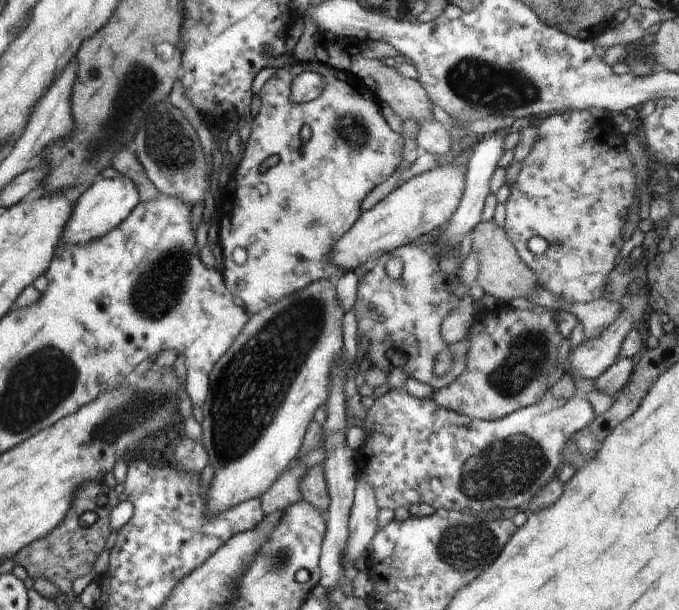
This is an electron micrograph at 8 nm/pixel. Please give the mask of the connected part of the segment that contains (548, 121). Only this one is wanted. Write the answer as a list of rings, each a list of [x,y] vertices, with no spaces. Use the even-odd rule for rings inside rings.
[[[578,110],[570,112],[558,112],[549,115],[545,118],[542,123],[535,127],[536,130],[536,140],[533,144],[531,151],[521,162],[521,168],[516,181],[510,184],[510,194],[507,198],[506,204],[506,218],[504,224],[504,232],[506,236],[512,240],[516,252],[520,260],[532,270],[536,272],[538,276],[538,284],[550,290],[554,296],[560,296],[564,298],[566,302],[580,302],[588,303],[590,301],[600,299],[603,296],[606,280],[608,278],[609,272],[616,264],[616,257],[620,254],[620,249],[622,248],[624,238],[622,238],[622,228],[626,223],[628,216],[628,208],[634,202],[634,194],[636,191],[636,173],[634,172],[634,163],[630,151],[625,146],[625,138],[616,134],[613,130],[614,122],[611,121],[610,124],[602,124],[600,126],[596,118],[590,114],[588,110]],[[532,236],[540,236],[548,242],[548,247],[546,251],[540,255],[532,253],[528,249],[528,240]]]

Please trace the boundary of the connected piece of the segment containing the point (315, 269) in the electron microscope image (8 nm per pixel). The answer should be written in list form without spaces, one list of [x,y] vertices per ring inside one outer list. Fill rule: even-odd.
[[[291,60],[284,66],[280,67],[270,79],[266,81],[262,89],[260,90],[260,110],[258,110],[258,115],[253,119],[251,126],[251,134],[247,140],[247,145],[243,152],[243,157],[241,161],[237,164],[237,168],[234,172],[231,172],[229,180],[234,180],[236,182],[236,192],[232,195],[228,188],[228,182],[225,187],[219,189],[221,192],[221,202],[219,207],[219,214],[217,216],[218,221],[218,232],[217,236],[219,238],[219,243],[221,246],[222,254],[224,256],[224,267],[222,271],[224,286],[228,288],[228,292],[234,297],[240,298],[243,302],[243,308],[247,311],[250,316],[253,314],[258,314],[264,308],[272,306],[278,300],[282,300],[284,296],[290,296],[294,292],[306,288],[308,284],[316,282],[318,279],[333,279],[336,281],[339,277],[345,274],[344,270],[336,268],[336,264],[332,264],[330,260],[330,252],[334,248],[334,244],[344,236],[352,228],[352,225],[360,218],[361,211],[360,206],[362,206],[362,200],[378,186],[382,184],[388,176],[390,176],[396,168],[402,162],[402,156],[404,152],[403,137],[401,134],[396,133],[388,125],[386,119],[382,115],[382,102],[376,96],[360,76],[355,76],[351,72],[344,72],[338,70],[334,67],[330,67],[326,63],[321,63],[320,61],[312,62],[298,62],[296,60]],[[304,71],[314,71],[321,74],[326,82],[325,88],[322,90],[319,97],[314,100],[305,103],[294,103],[290,100],[292,86],[292,80],[298,76],[298,74]],[[271,156],[278,156],[278,162],[274,166],[270,166],[266,172],[260,172],[259,168],[261,164]],[[236,246],[246,249],[247,260],[243,265],[239,265],[232,259],[232,252]]]

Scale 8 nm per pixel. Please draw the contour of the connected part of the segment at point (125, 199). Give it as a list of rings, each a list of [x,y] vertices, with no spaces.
[[[124,175],[112,179],[99,178],[74,202],[72,216],[62,232],[61,240],[70,246],[72,244],[84,246],[84,244],[90,244],[94,240],[100,240],[102,236],[122,224],[122,221],[128,218],[132,209],[140,201],[136,184],[130,178],[126,178]]]

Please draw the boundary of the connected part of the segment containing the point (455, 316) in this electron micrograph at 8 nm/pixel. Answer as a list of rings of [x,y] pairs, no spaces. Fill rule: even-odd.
[[[471,295],[464,296],[460,300],[459,306],[444,318],[442,322],[441,337],[448,344],[460,342],[469,332],[471,324],[475,321],[474,315],[476,312],[472,305],[473,297]]]

